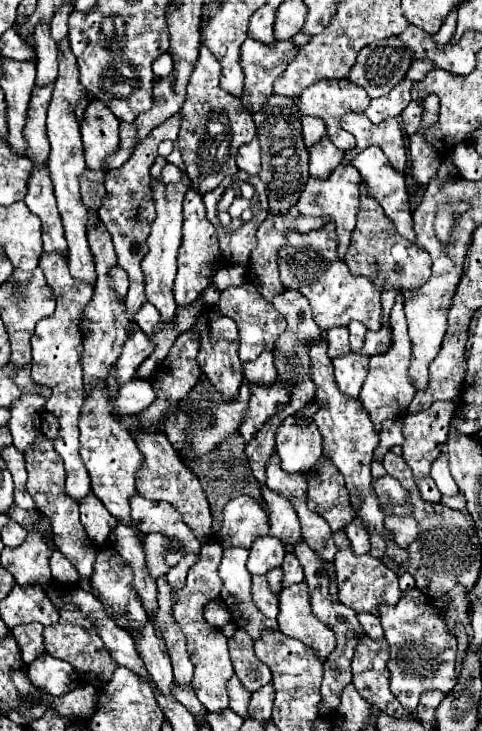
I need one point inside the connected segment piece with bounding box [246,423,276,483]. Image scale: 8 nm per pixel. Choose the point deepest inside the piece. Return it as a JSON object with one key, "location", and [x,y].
{"location":[259,450]}

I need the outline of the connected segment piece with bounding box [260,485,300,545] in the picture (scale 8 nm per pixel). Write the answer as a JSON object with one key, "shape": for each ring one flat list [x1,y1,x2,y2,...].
{"shape":[[260,485,260,491,270,517,270,535,290,545,300,541,300,523,298,517,294,515,290,501,284,495,272,491,268,485]]}

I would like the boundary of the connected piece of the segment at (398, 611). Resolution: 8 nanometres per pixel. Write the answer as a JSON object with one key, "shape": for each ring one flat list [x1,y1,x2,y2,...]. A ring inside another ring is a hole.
{"shape":[[412,589,400,597,398,605,378,607,384,637,390,645,390,691,408,713,416,711,424,691,436,689,450,693,450,689,456,685,456,639,446,631,446,621,434,611,434,605,430,601,420,603,418,599,426,599,426,595]]}

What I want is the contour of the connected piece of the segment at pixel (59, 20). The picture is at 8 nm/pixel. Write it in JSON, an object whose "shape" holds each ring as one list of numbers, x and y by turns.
{"shape":[[64,7,62,11,58,11,58,15,54,15,54,19,50,21,50,31,52,31,52,39,56,43,62,43,62,39,68,37,68,15,72,13,74,7]]}

